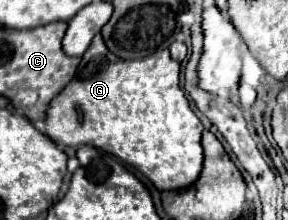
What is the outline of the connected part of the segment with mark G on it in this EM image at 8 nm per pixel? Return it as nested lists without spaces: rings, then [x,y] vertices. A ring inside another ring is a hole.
[[[101,35],[93,37],[93,43],[81,57],[79,69],[73,81],[53,97],[45,117],[47,135],[53,137],[57,143],[79,147],[91,145],[103,149],[119,157],[121,161],[139,169],[159,191],[167,189],[183,189],[197,181],[203,165],[203,147],[201,147],[201,131],[203,125],[197,115],[191,111],[185,93],[179,87],[179,63],[171,59],[167,49],[159,49],[157,53],[125,61],[115,57],[103,43]]]

